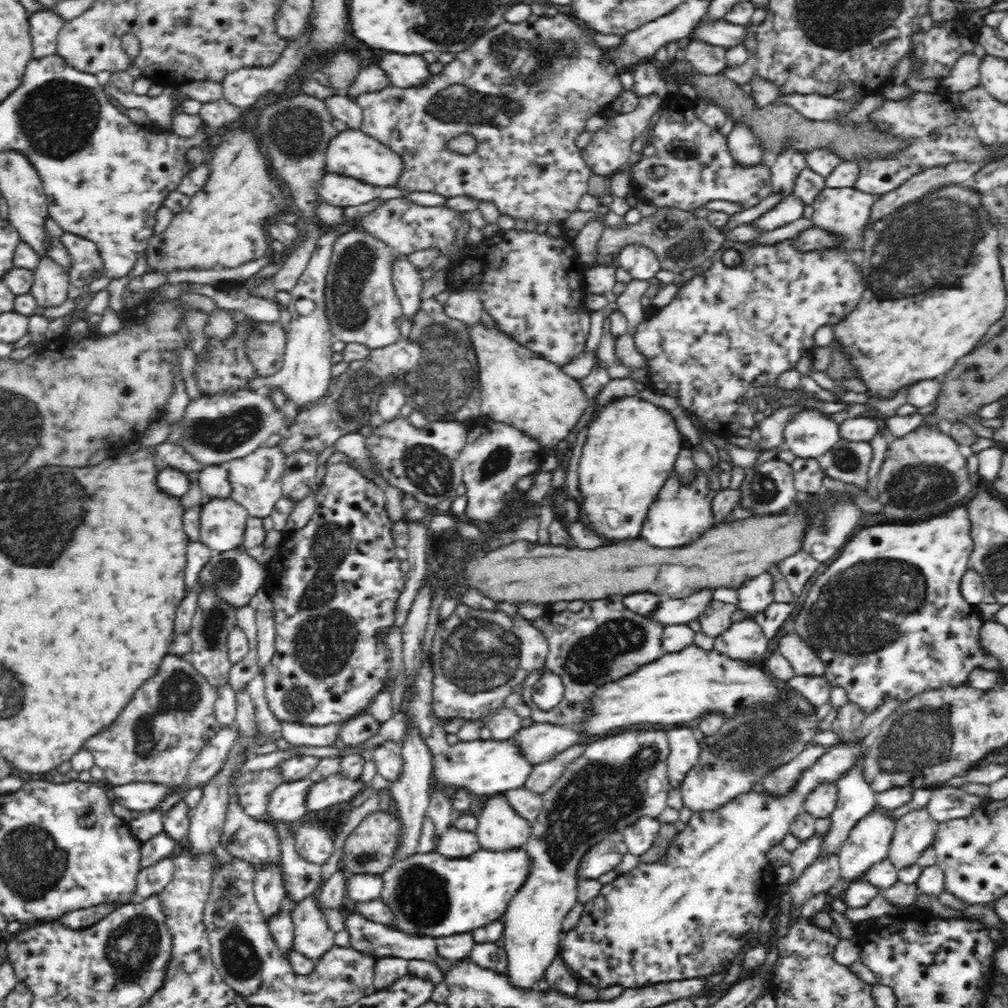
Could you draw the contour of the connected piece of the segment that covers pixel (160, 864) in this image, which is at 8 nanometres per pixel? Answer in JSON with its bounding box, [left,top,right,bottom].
[137,857,174,896]

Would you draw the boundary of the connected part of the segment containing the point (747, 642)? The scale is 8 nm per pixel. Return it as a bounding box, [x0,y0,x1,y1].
[713,617,768,660]

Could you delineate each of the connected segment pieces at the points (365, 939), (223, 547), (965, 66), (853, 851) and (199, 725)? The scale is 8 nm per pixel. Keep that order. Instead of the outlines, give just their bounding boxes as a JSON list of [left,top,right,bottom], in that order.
[[344,907,450,970],[200,496,249,553],[941,50,981,92],[837,804,897,878],[85,654,220,786]]

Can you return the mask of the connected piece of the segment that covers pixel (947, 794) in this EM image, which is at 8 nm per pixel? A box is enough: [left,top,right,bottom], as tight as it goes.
[924,786,985,822]

